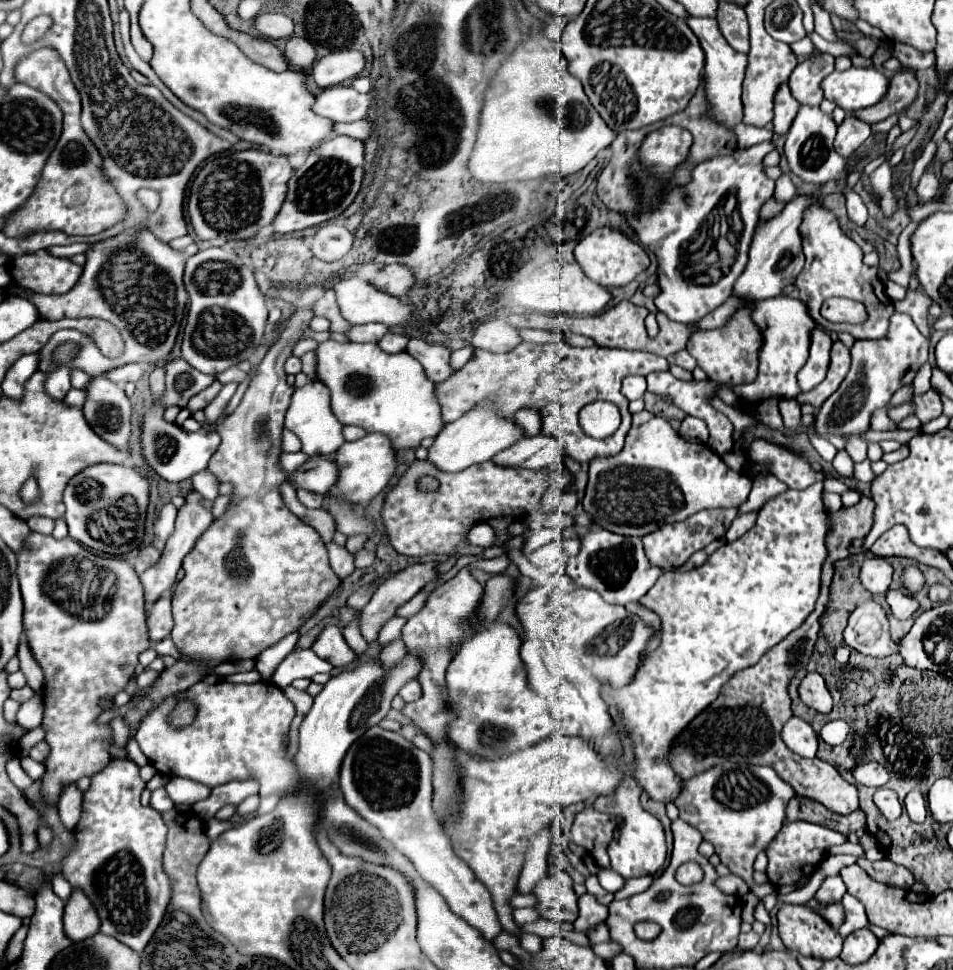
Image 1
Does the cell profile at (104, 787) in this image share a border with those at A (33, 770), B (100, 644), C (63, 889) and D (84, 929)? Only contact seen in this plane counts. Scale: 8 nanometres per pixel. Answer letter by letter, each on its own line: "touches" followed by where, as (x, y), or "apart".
A: apart
B: touches (102, 769)
C: touches (67, 880)
D: touches (92, 904)

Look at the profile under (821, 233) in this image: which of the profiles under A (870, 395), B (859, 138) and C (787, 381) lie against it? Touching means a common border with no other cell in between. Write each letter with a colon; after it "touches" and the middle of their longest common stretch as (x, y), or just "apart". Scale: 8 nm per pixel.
A: touches (881, 336)
B: apart
C: touches (807, 307)

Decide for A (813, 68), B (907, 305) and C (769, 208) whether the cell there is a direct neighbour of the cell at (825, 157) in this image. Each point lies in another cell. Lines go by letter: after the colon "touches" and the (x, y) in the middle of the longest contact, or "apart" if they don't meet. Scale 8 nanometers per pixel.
A: touches (809, 104)
B: apart
C: apart

